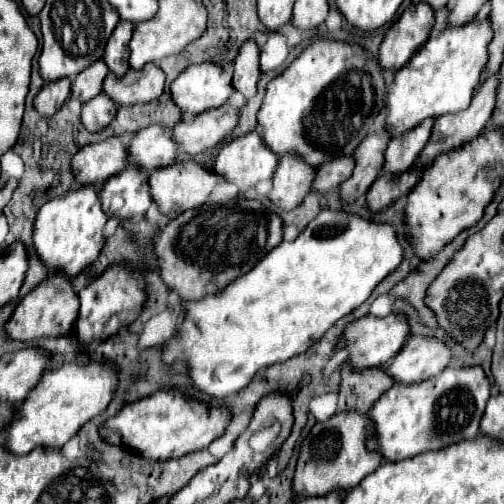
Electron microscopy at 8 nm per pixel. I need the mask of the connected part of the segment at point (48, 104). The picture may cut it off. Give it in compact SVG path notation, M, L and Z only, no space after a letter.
M60 78L56 82L48 82L42 86L42 90L38 92L38 96L34 98L34 106L36 110L44 116L50 118L52 114L56 114L62 104L68 100L70 96L70 86L72 82L68 78Z

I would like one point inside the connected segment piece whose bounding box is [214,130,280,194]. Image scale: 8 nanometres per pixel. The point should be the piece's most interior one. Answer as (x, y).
(246, 160)

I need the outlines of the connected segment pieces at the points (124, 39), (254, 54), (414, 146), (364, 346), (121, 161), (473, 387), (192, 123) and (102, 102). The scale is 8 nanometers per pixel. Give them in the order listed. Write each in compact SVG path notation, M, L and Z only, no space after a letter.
M120 20L104 50L104 62L108 64L110 72L114 72L116 76L124 74L130 68L128 66L128 42L132 40L132 30L134 30L132 22Z
M246 40L234 60L234 88L250 100L256 94L256 84L260 80L260 48L254 40Z
M428 118L424 122L420 122L420 126L394 136L392 142L386 148L386 166L384 172L394 172L400 174L408 168L412 168L412 164L416 162L416 158L420 156L420 152L424 150L430 134L432 134L432 124L436 118Z
M390 314L384 318L370 318L364 316L360 320L354 320L346 326L344 336L348 340L348 360L354 364L354 368L372 368L372 366L386 366L396 358L404 342L410 338L410 324L406 314Z
M112 136L98 144L88 144L72 158L76 184L100 184L118 174L128 164L128 146L122 136Z
M448 366L426 382L394 384L368 412L374 422L374 438L368 446L396 462L426 450L440 450L464 438L476 438L488 398L490 380L482 366Z
M228 104L200 114L182 112L180 124L172 130L176 142L188 152L198 154L218 146L238 124L240 108Z
M102 92L102 94L98 94L96 98L92 98L90 102L84 104L82 122L90 132L98 132L98 130L106 128L112 122L116 112L118 112L116 102L112 102L112 98L108 98Z

